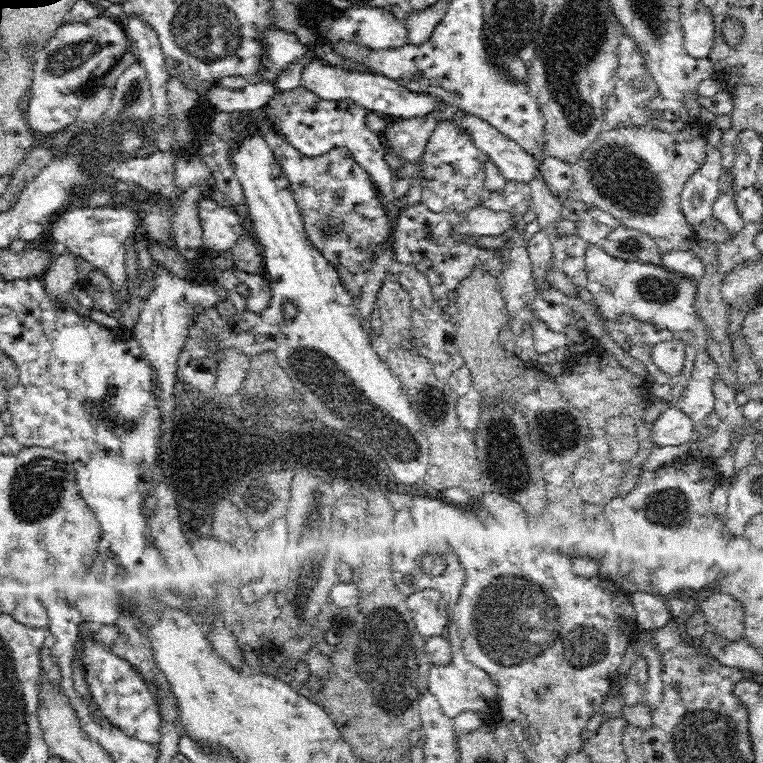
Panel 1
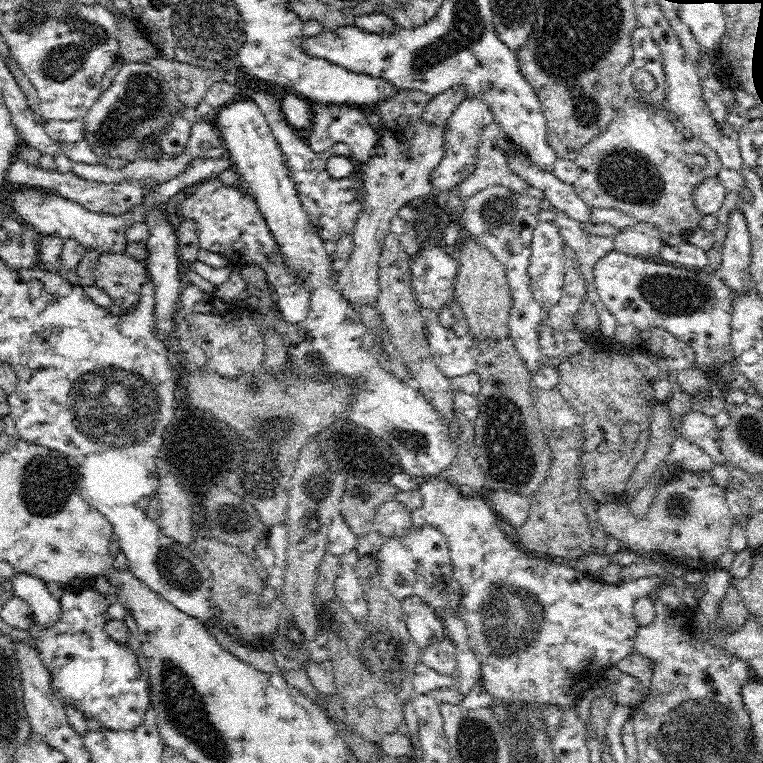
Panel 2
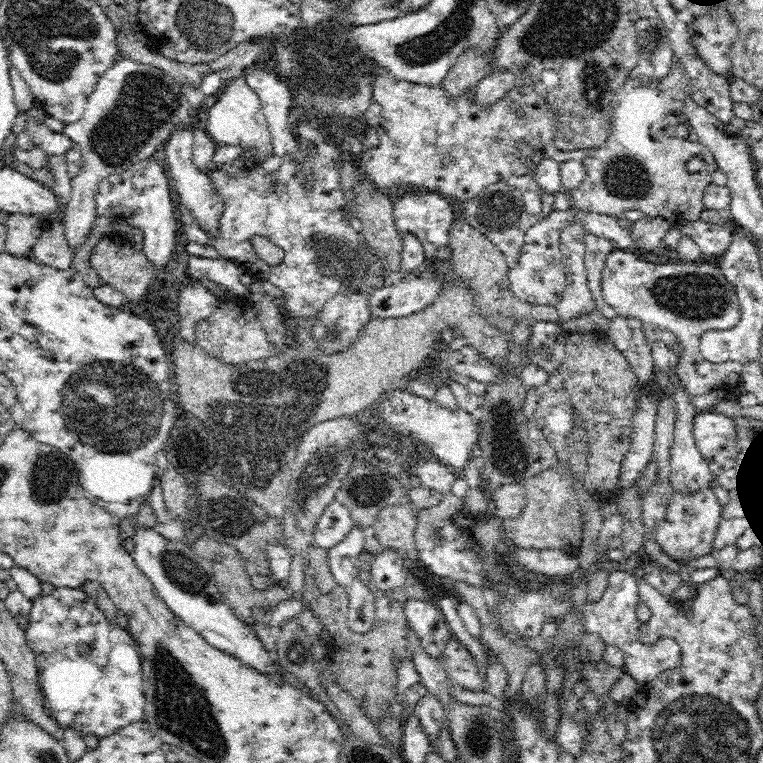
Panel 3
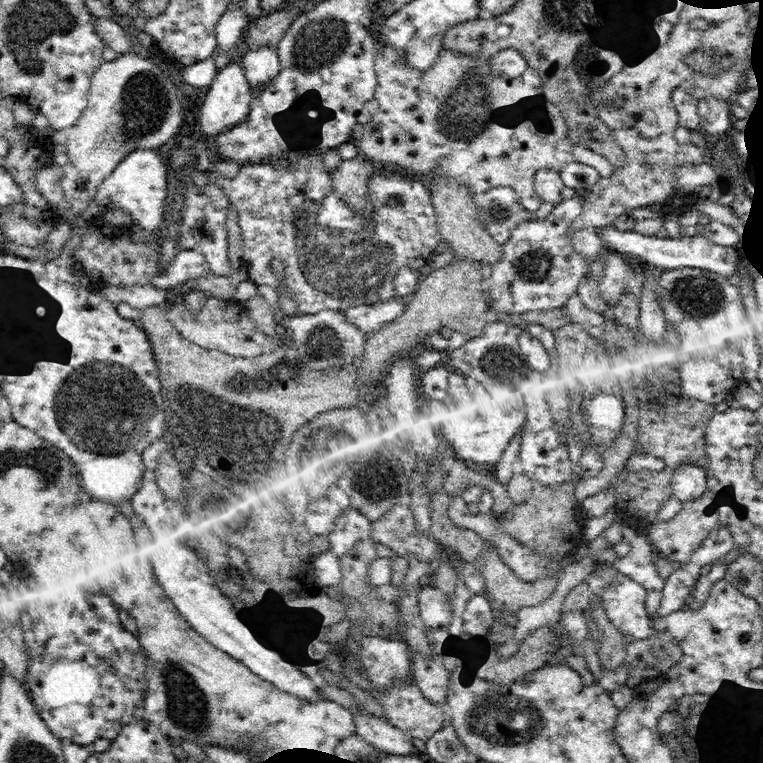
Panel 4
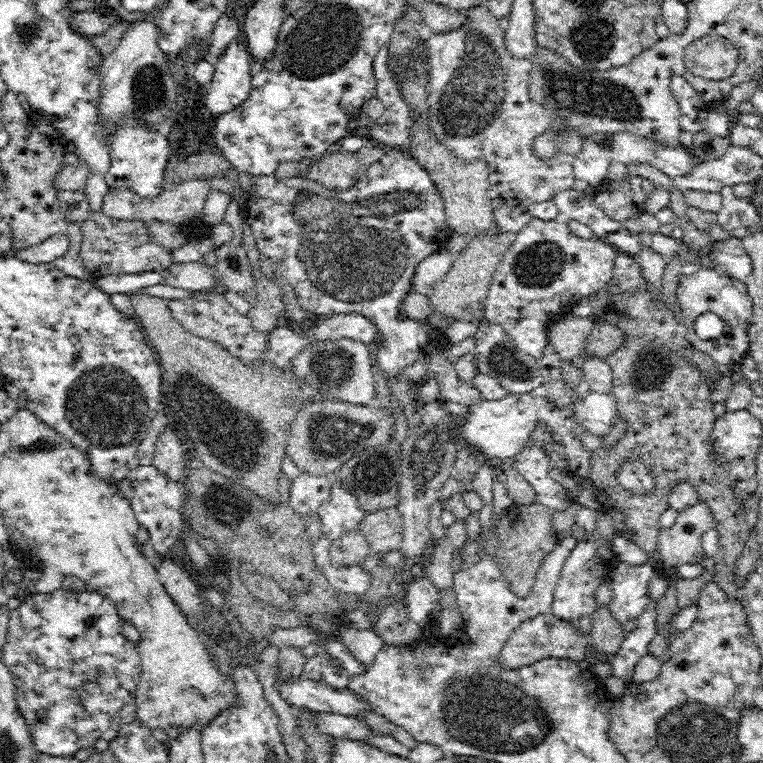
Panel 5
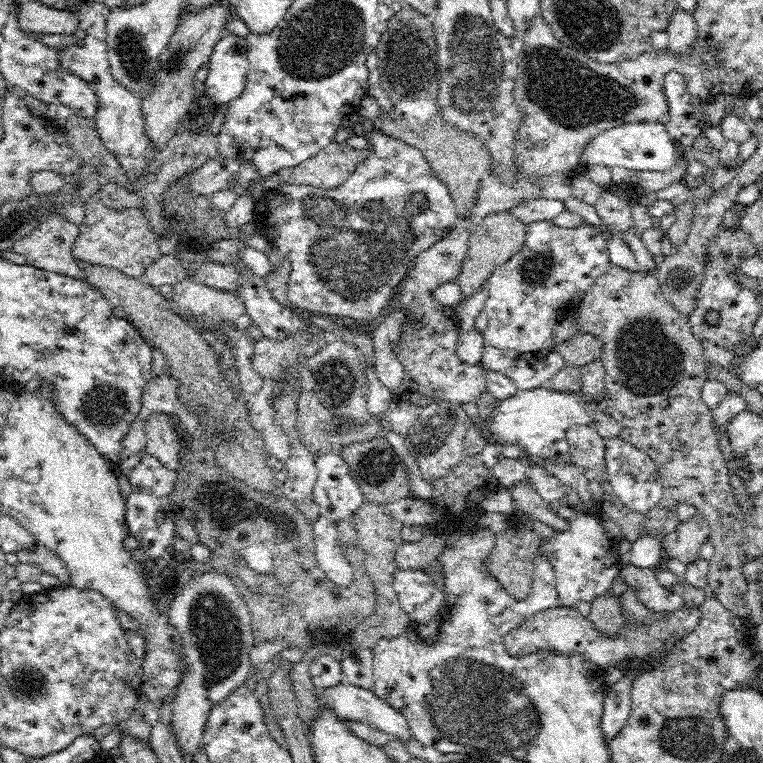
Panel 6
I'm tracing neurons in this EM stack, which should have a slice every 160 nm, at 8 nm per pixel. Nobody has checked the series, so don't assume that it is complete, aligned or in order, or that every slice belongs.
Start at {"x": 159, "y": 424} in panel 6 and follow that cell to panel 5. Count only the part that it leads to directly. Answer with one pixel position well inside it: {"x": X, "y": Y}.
{"x": 168, "y": 457}

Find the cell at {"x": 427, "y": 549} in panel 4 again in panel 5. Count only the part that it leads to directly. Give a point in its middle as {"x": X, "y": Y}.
{"x": 383, "y": 529}

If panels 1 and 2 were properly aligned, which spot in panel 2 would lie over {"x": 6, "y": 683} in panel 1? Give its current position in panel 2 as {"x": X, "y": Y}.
{"x": 1, "y": 683}

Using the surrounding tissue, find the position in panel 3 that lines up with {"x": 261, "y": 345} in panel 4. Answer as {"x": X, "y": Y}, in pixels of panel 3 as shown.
{"x": 266, "y": 343}

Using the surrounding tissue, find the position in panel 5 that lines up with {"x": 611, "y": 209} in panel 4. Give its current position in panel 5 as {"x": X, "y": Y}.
{"x": 616, "y": 207}

